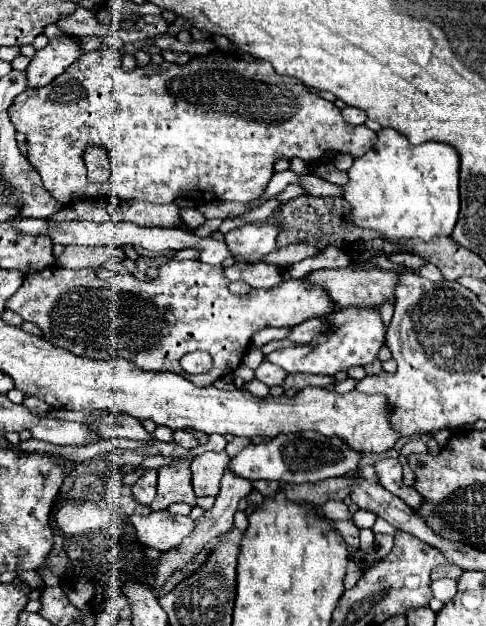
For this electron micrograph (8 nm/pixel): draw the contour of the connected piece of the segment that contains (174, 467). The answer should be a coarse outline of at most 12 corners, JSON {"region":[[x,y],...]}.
{"region":[[183,462],[157,470],[152,511],[175,502],[196,506],[191,470]]}

